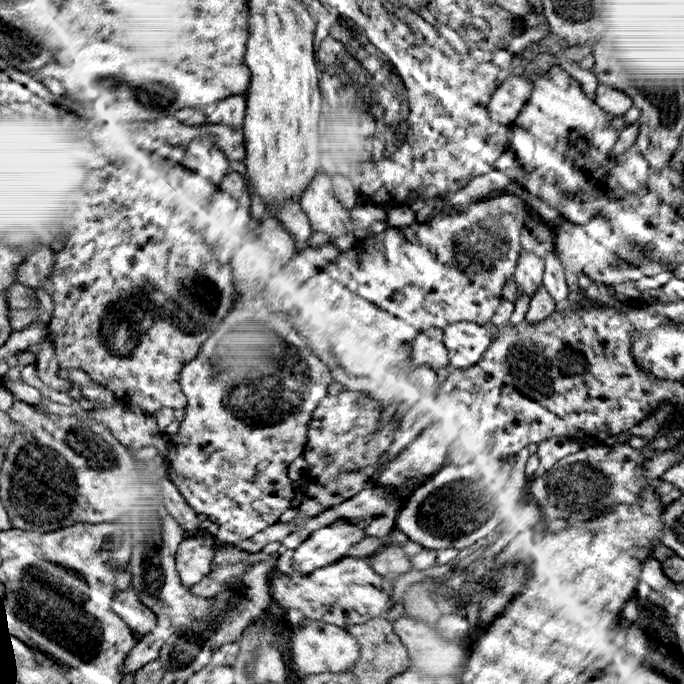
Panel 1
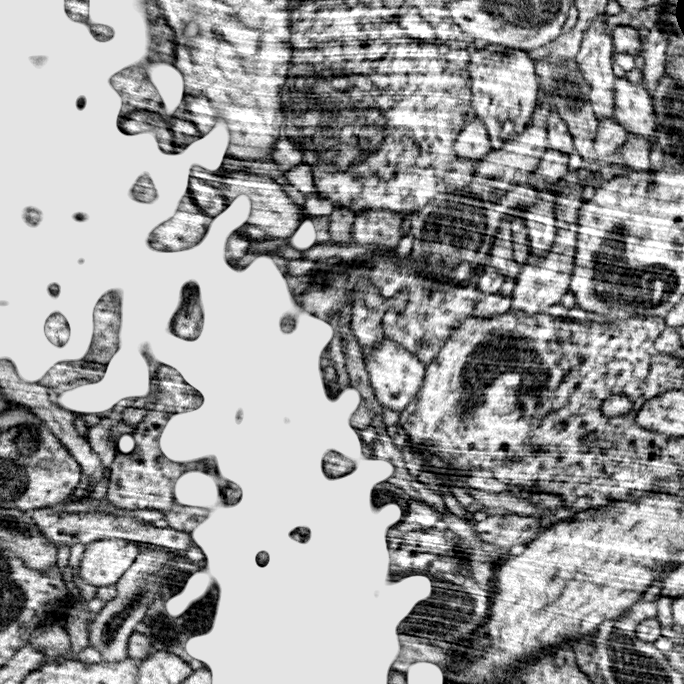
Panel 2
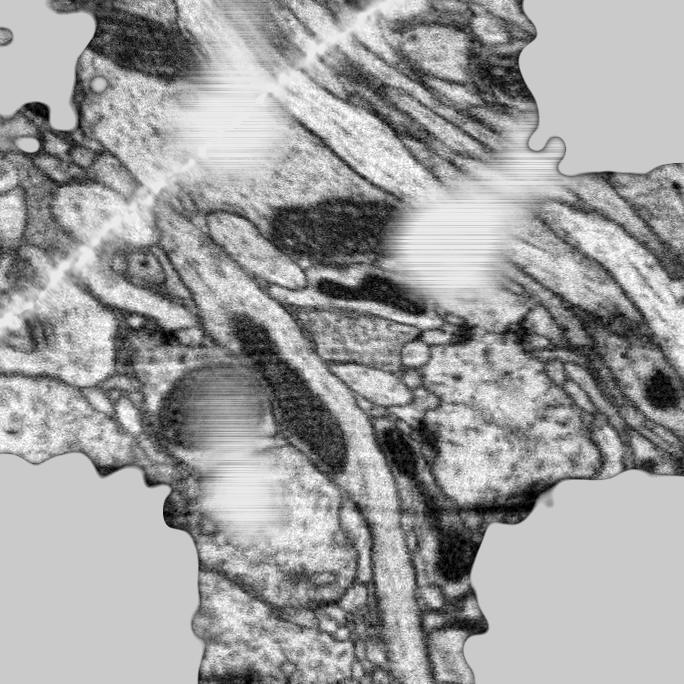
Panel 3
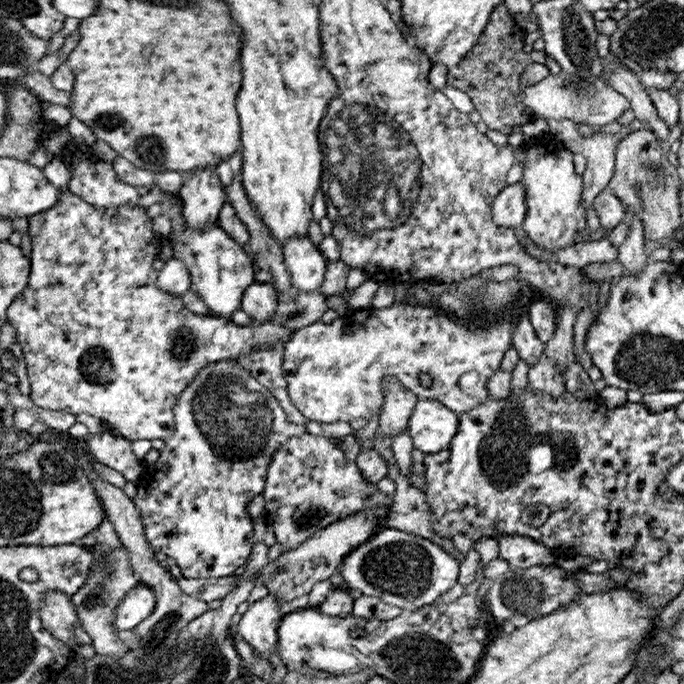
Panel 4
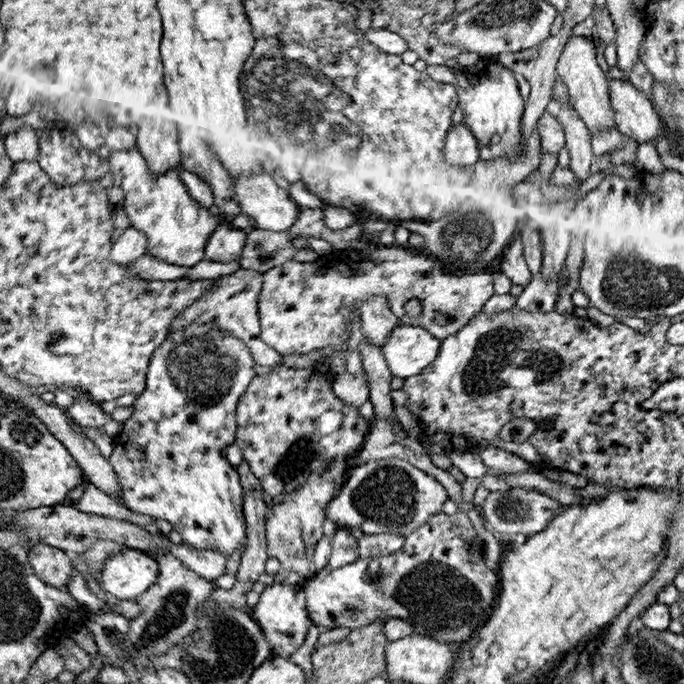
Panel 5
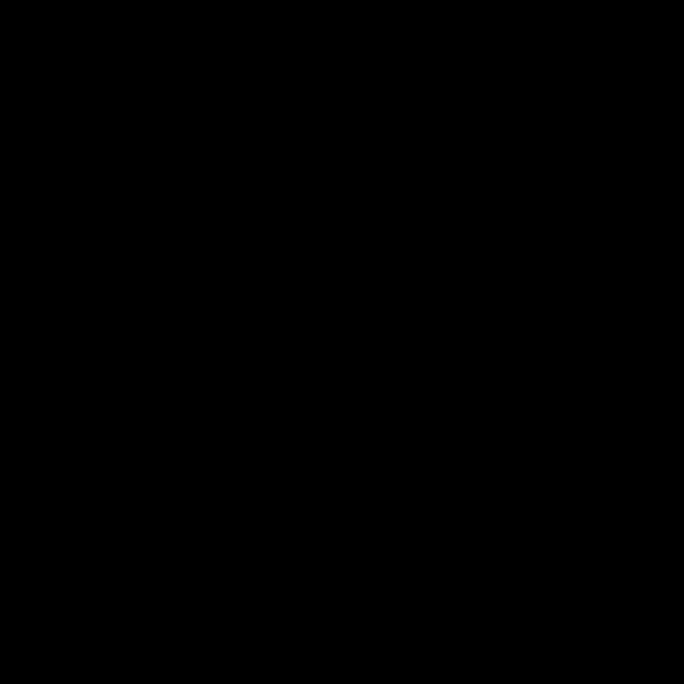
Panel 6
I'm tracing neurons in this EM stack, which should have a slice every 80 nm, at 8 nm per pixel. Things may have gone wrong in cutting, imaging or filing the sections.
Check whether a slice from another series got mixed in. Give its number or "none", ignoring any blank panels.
3

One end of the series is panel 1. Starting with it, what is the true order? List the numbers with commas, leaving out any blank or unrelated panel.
1, 4, 5, 2

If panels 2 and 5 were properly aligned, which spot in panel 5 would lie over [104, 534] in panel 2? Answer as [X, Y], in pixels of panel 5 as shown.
[117, 541]

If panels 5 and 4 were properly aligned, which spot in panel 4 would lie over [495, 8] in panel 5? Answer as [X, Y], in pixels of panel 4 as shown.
[564, 83]

